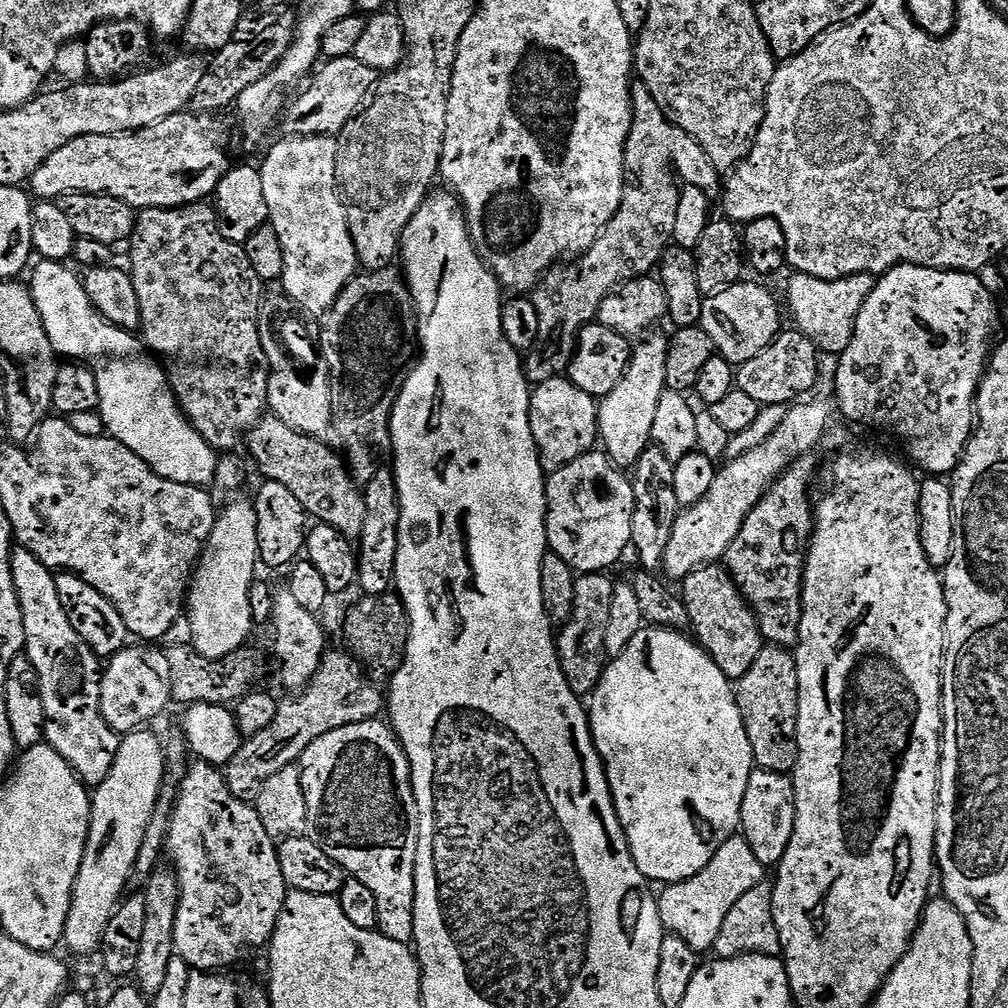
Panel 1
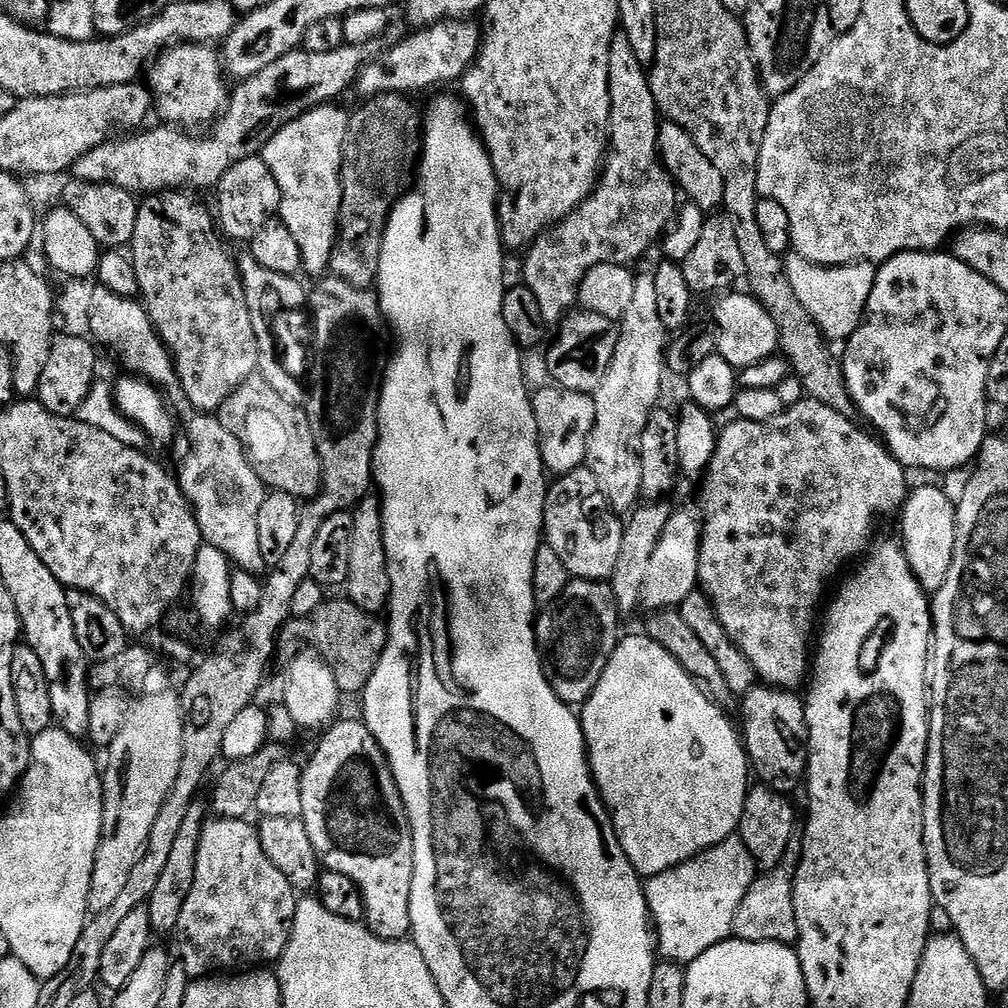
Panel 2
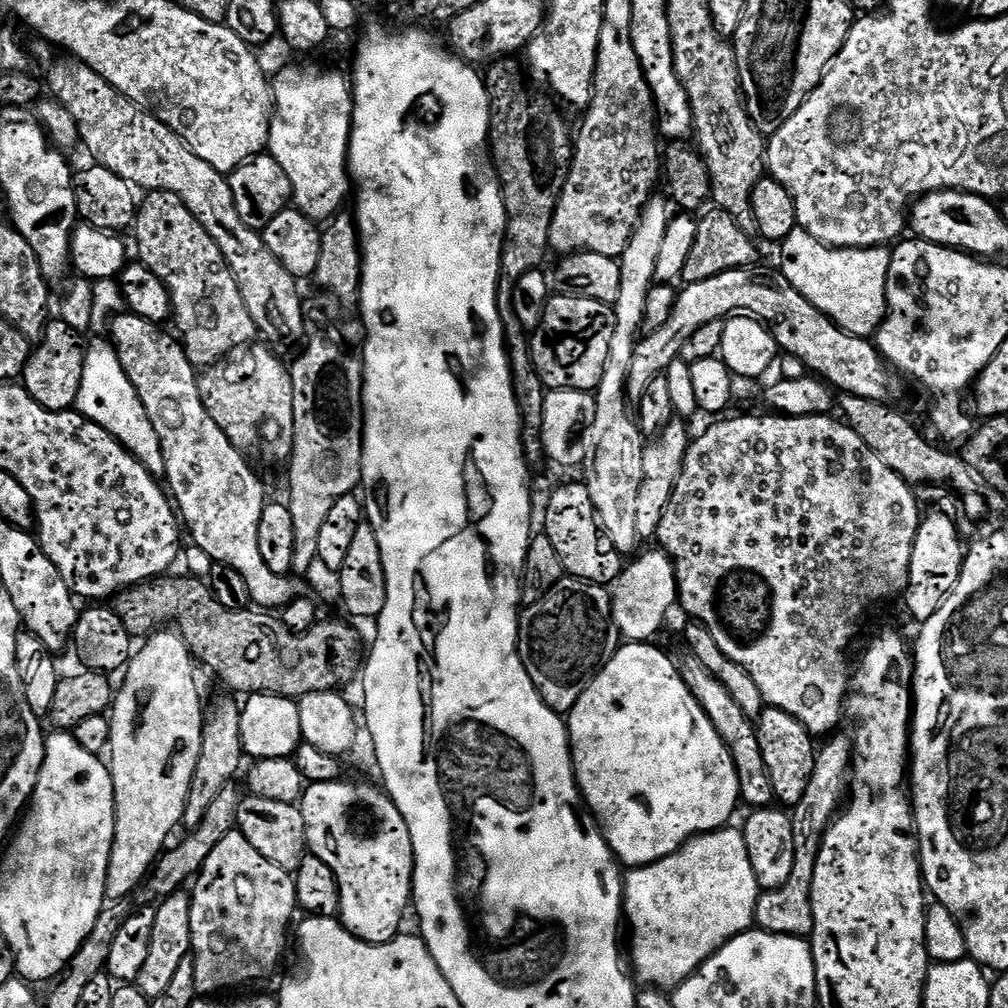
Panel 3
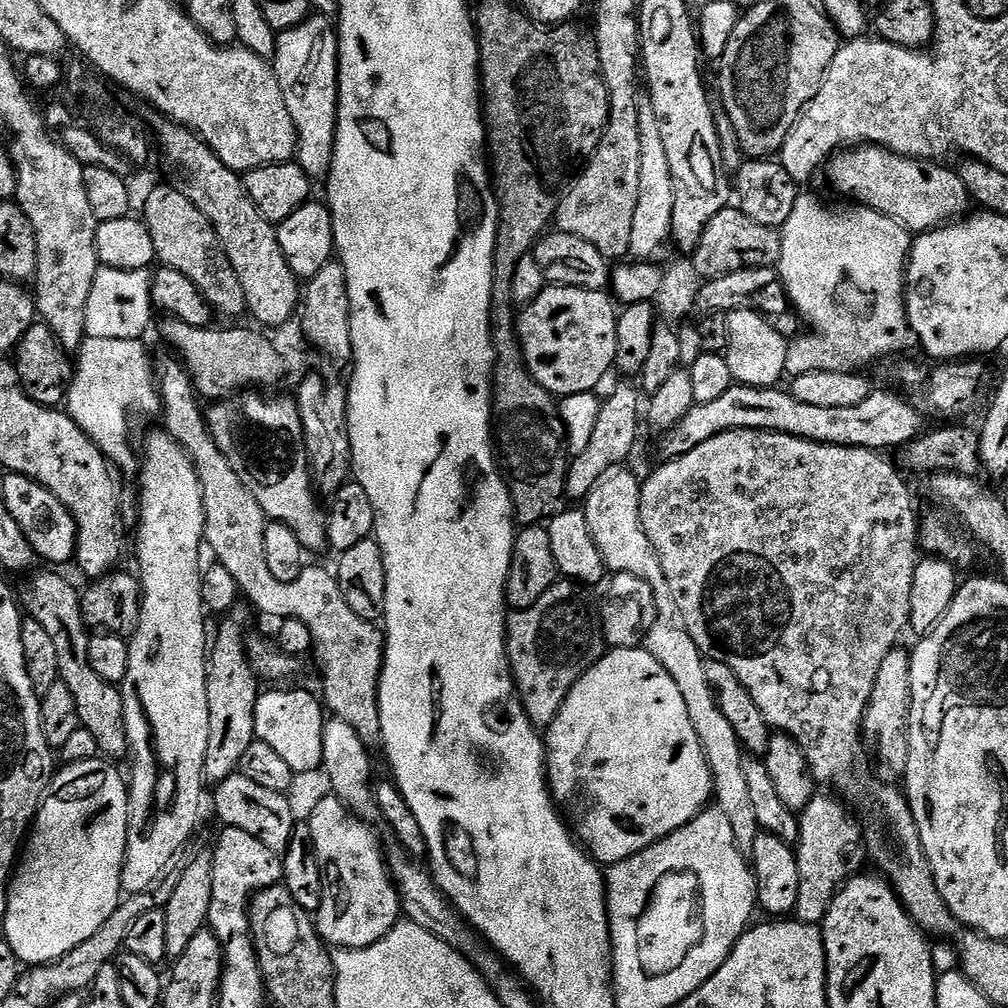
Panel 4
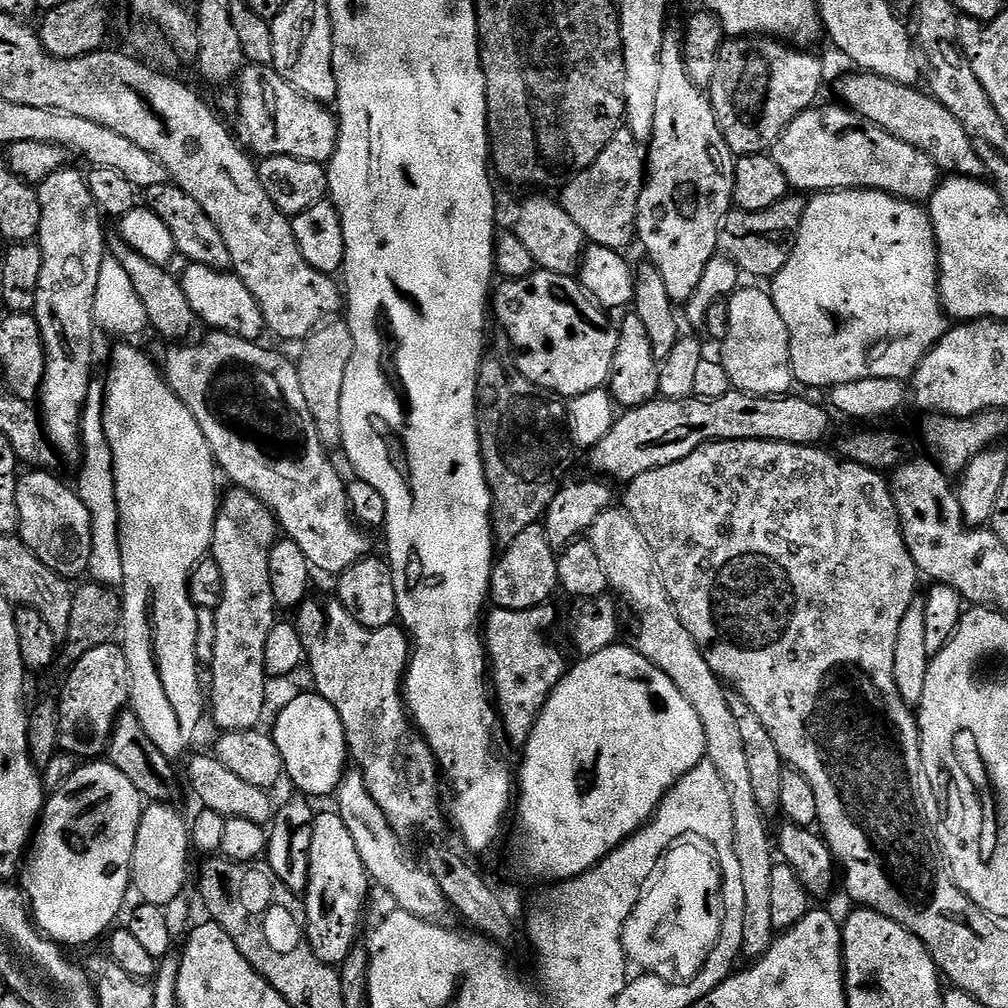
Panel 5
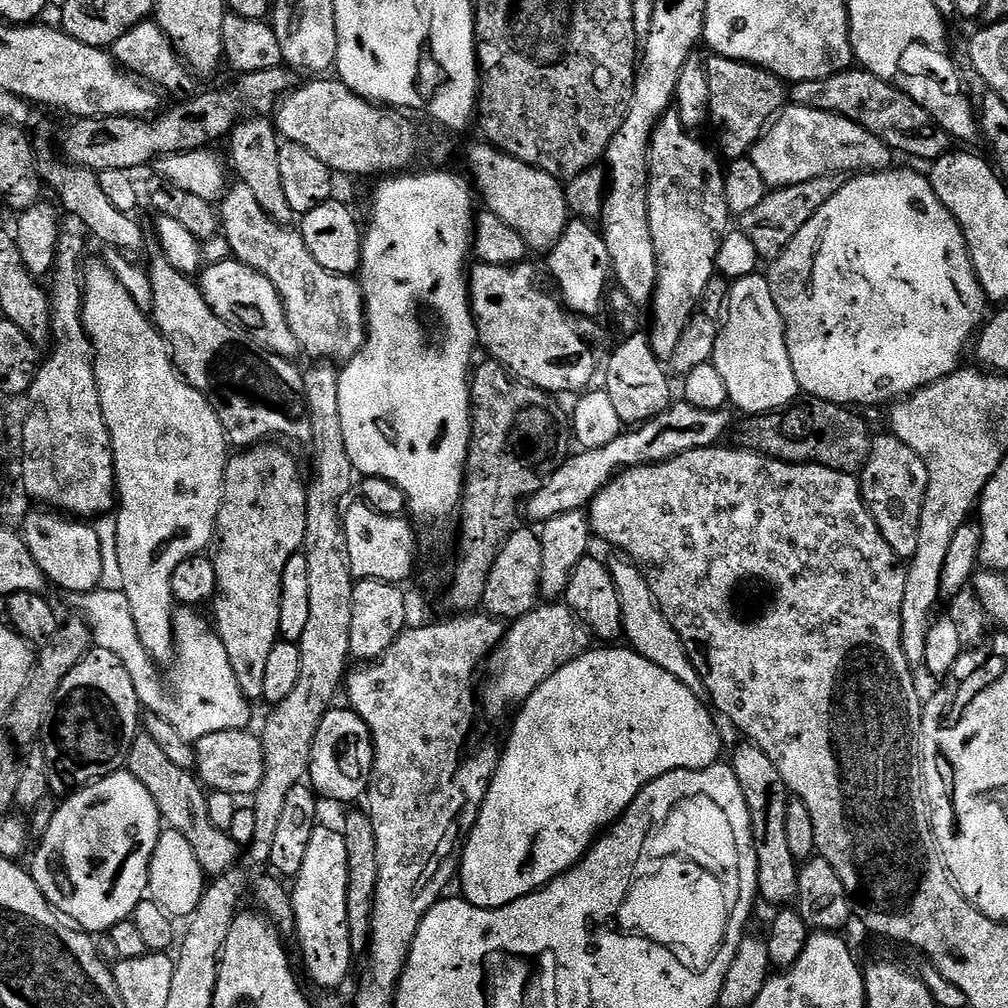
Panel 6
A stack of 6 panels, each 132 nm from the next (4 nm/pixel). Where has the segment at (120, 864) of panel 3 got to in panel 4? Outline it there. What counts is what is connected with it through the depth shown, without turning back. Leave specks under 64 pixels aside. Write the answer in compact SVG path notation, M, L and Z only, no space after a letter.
M166 430L152 432L148 436L148 445L142 448L142 456L148 461L144 464L144 473L140 476L140 529L136 532L136 564L140 567L138 579L142 599L140 602L140 622L136 626L136 631L131 633L128 653L130 662L128 663L128 673L122 682L124 693L124 717L126 718L126 734L128 735L128 751L130 761L132 760L132 780L128 784L128 845L124 855L124 869L120 879L121 889L125 893L146 892L153 887L152 883L163 874L168 868L168 863L176 856L176 851L187 842L192 836L192 831L196 828L196 823L200 820L200 795L204 792L206 781L204 779L204 759L208 749L208 739L210 738L210 706L206 698L206 686L208 685L208 661L206 659L206 649L210 644L210 636L204 633L204 616L206 609L202 590L200 589L200 544L205 543L204 538L204 495L200 479L196 473L196 468L192 465L192 460L188 457L188 450L177 442Z

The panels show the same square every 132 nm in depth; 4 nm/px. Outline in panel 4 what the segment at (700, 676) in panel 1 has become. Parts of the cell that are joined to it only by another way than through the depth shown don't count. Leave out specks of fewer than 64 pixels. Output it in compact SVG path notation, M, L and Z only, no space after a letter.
M643 647L614 648L605 651L604 657L593 668L586 670L582 678L570 690L566 702L562 702L562 710L558 710L558 718L546 729L546 771L548 773L548 790L552 799L569 829L574 833L585 852L601 866L611 866L646 850L657 844L662 838L669 836L674 830L686 826L690 821L709 807L713 799L712 775L710 766L704 757L702 742L698 742L698 734L690 722L690 714L686 710L686 702L682 702L682 694L678 686L674 686L674 678L666 674L662 666Z

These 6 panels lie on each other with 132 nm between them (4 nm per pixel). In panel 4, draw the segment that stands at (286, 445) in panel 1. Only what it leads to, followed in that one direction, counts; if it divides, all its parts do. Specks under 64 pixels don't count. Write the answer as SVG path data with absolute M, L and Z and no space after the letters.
M164 318L160 324L165 342L173 348L171 351L188 371L197 393L208 402L219 402L241 390L264 386L260 384L276 384L285 378L286 369L271 339L267 335L264 337L263 331L252 328L228 328L225 332L212 332L211 327L195 328L175 318Z

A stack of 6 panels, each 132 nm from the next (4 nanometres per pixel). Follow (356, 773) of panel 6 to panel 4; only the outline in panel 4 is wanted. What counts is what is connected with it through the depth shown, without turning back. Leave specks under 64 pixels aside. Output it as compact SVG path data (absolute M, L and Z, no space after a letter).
M261 691L254 710L256 739L266 742L290 766L295 773L314 771L323 765L322 734L326 708L319 699L308 692Z

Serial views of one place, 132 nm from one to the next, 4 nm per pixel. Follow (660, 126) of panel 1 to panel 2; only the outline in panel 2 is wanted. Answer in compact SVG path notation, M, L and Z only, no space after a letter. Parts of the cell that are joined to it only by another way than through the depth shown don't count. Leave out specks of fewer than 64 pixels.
M617 34L610 46L610 94L612 95L610 143L596 190L565 220L552 228L547 228L523 253L525 256L522 283L530 290L534 290L534 296L538 298L538 306L542 309L545 325L559 325L560 321L577 307L580 283L591 268L599 264L631 265L633 263L631 260L638 259L656 239L657 243L665 235L666 229L677 215L678 187L661 159L659 128L662 120L656 111L654 94L648 81L649 75L649 69L642 62L638 62L638 54L634 54L634 46L630 46L630 42L624 35Z

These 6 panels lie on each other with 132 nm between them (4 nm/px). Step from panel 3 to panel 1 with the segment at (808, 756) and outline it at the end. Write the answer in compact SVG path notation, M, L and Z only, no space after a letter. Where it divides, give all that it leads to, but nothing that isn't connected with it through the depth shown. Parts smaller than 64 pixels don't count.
M765 643L754 666L746 670L744 677L735 681L736 705L746 726L746 738L750 738L750 750L755 767L771 772L791 774L798 762L798 670L795 655L787 647Z

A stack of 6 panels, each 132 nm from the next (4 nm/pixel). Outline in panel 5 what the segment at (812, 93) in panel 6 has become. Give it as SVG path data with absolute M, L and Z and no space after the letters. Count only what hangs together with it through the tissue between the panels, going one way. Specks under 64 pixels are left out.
M852 70L836 84L839 103L849 112L855 112L863 120L886 130L886 134L894 134L894 138L922 150L922 154L934 161L937 169L953 176L981 179L985 175L984 163L978 158L978 150L974 150L974 142L970 142L970 134L962 130L962 122L958 122L942 102L920 90L911 84L899 84L863 70Z

